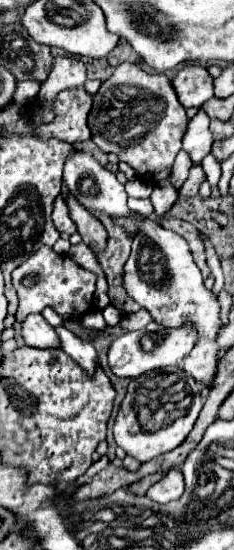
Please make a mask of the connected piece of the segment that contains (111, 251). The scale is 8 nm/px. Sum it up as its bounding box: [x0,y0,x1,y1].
[96,214,132,308]

